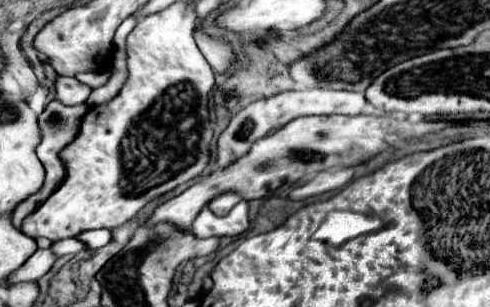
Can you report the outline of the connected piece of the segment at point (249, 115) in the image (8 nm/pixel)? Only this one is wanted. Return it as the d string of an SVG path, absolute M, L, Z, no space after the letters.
M307 89L307 91L283 91L267 99L259 99L255 103L249 103L245 109L241 109L227 125L227 129L217 139L217 163L219 167L229 165L229 161L235 161L241 157L241 153L247 153L249 147L265 137L269 131L287 125L289 121L303 117L303 115L359 115L363 113L367 101L363 93L355 91L323 91L323 89Z

